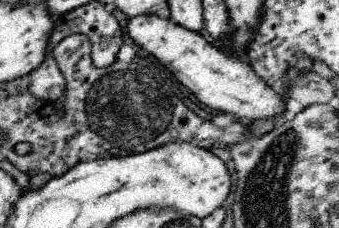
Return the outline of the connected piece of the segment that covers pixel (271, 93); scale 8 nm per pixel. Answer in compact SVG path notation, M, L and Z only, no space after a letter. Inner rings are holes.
M134 16L128 20L128 34L126 40L134 48L146 50L150 56L154 56L198 102L204 106L218 110L220 114L238 114L240 120L254 122L262 118L274 118L282 116L286 112L286 102L280 96L278 88L270 88L264 84L250 64L226 56L216 46L206 44L204 38L198 32L192 32L170 18L156 16Z

